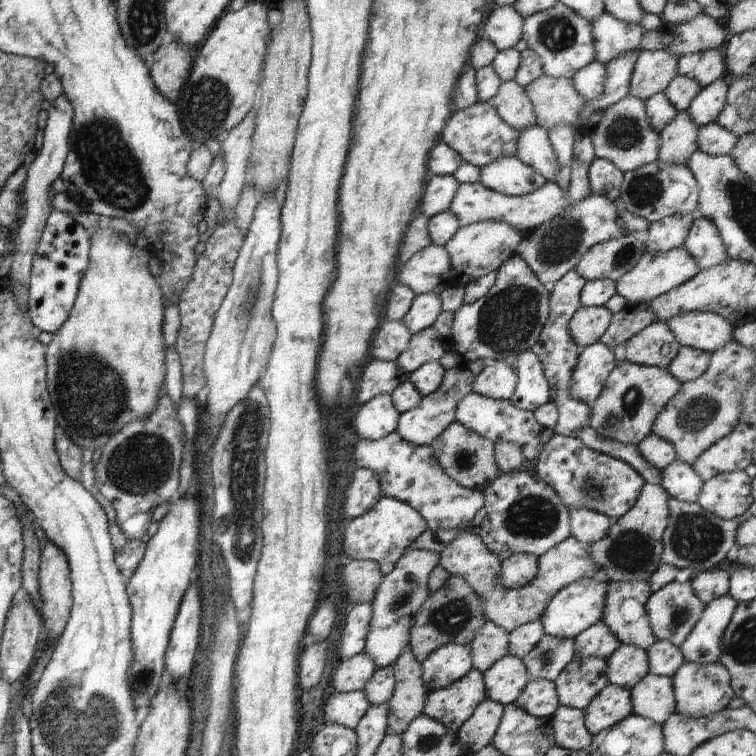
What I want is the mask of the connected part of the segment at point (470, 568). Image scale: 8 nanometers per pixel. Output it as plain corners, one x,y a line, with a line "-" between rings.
469,529
458,532
454,540
440,552
439,564
448,571
449,576
460,576
474,588
474,592
480,596
487,622
497,624
509,633
523,624
538,621
559,590
582,578
593,578
600,570
586,547
570,535
538,557
538,574
532,582
518,589
504,588
498,582
501,560

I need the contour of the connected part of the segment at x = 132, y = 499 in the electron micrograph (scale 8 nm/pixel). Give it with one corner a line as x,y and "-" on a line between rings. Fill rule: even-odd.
162,386
158,396
158,406
152,414
148,414
142,420
132,420
120,432
116,432
114,436
108,438
95,468
95,487
112,504
114,512
116,512
116,524
127,540
146,539
146,535
150,534
154,528
152,525
154,510
160,504
170,502
177,494
179,487
185,428
178,418
178,407
166,392
166,387

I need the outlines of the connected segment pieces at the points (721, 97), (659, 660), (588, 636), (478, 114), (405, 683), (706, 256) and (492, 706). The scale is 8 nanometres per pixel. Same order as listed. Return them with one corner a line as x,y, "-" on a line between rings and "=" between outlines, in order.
718,79
710,86
703,88
700,94
692,100
690,108
686,110
686,114
692,118
692,122
696,122
699,127
716,122
725,106
728,87
723,79
=
657,640
646,652
650,673
668,678
674,676
676,670
685,662
679,647
674,646
670,641
=
596,622
590,628
583,630
574,638
576,654
580,657
596,657
607,659
621,642
610,632
610,628
604,622
=
478,101
476,104
458,110
448,118
448,124
442,132
442,140
455,150
466,163
478,168
488,166
501,158
516,157
516,142
520,131
508,126
489,101
=
410,645
402,650
394,668
395,688
388,702
386,734
400,736
407,726
424,712
427,690
422,680
422,665
412,654
=
697,215
690,225
683,247
701,271
714,268
728,258
718,228
708,218
=
484,699
472,716
457,730
458,740
470,754
477,753
492,742
503,712
503,704

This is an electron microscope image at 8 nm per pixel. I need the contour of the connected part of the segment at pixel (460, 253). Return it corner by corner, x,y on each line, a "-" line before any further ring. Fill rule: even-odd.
491,220
461,226
444,248
449,254
458,284
466,285
486,274
495,273
503,262
517,254
518,244
522,239
522,234
516,228
508,226
506,222

